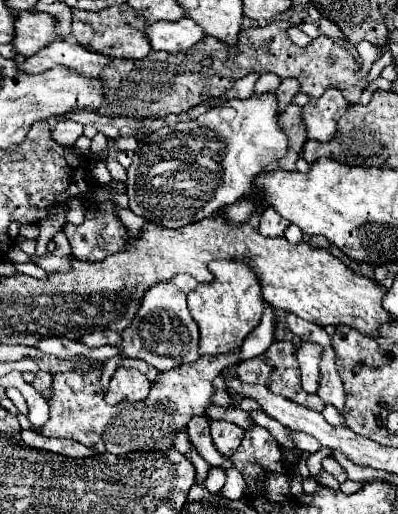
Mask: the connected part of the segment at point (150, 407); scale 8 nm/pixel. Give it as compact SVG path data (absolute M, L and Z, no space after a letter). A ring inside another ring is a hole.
M268 306L264 310L262 322L252 330L252 334L248 334L240 350L234 350L232 354L200 356L194 364L160 372L150 388L148 398L140 402L124 402L114 406L104 402L104 392L100 386L102 362L92 362L90 370L70 370L64 374L54 374L52 396L48 398L50 418L36 430L44 436L70 438L82 442L84 446L90 446L96 452L112 452L116 456L134 450L168 450L174 446L174 436L180 434L180 430L186 430L186 424L194 416L208 416L206 408L212 404L212 396L216 394L212 380L220 376L222 370L228 370L238 362L254 358L268 350L274 340L274 322L276 316Z

